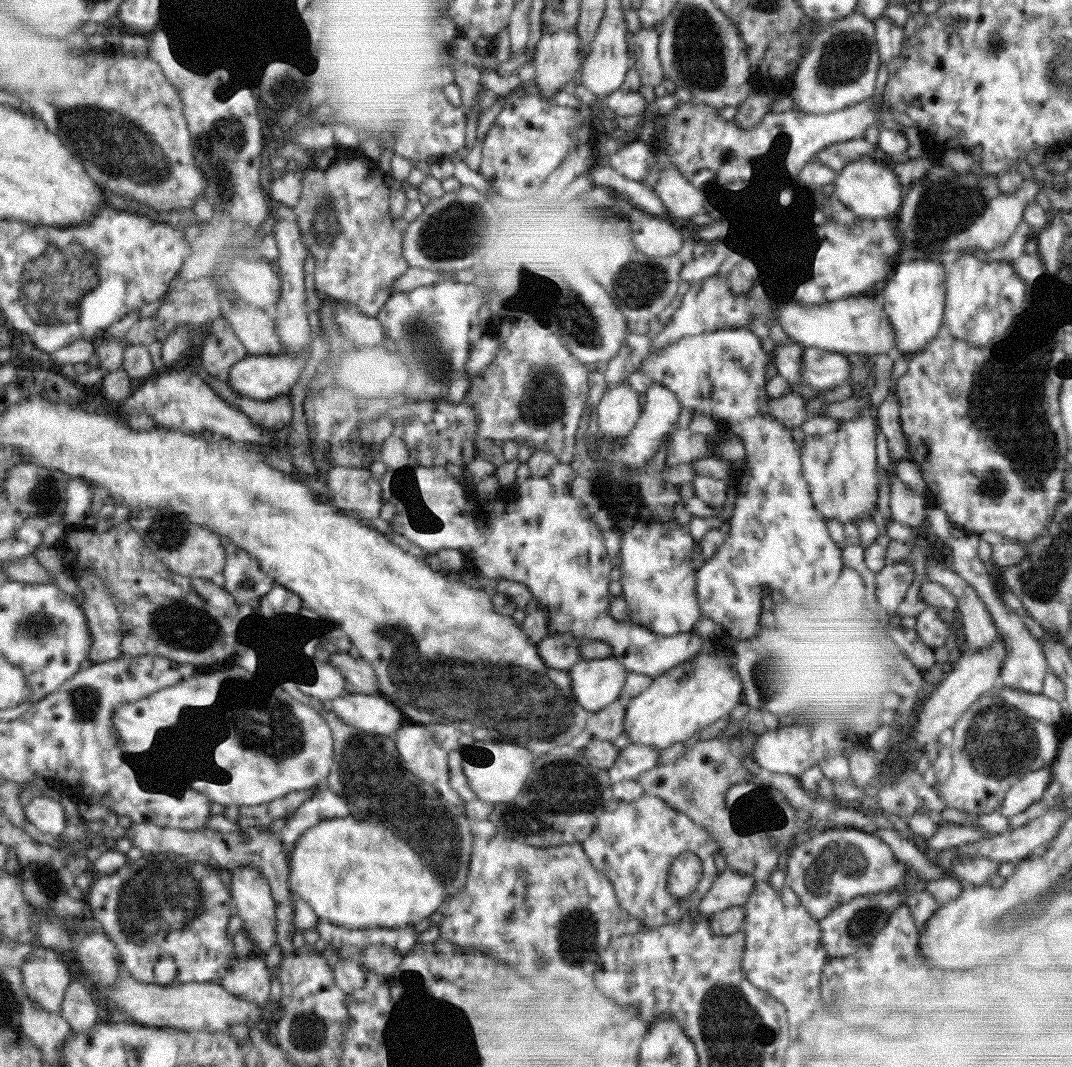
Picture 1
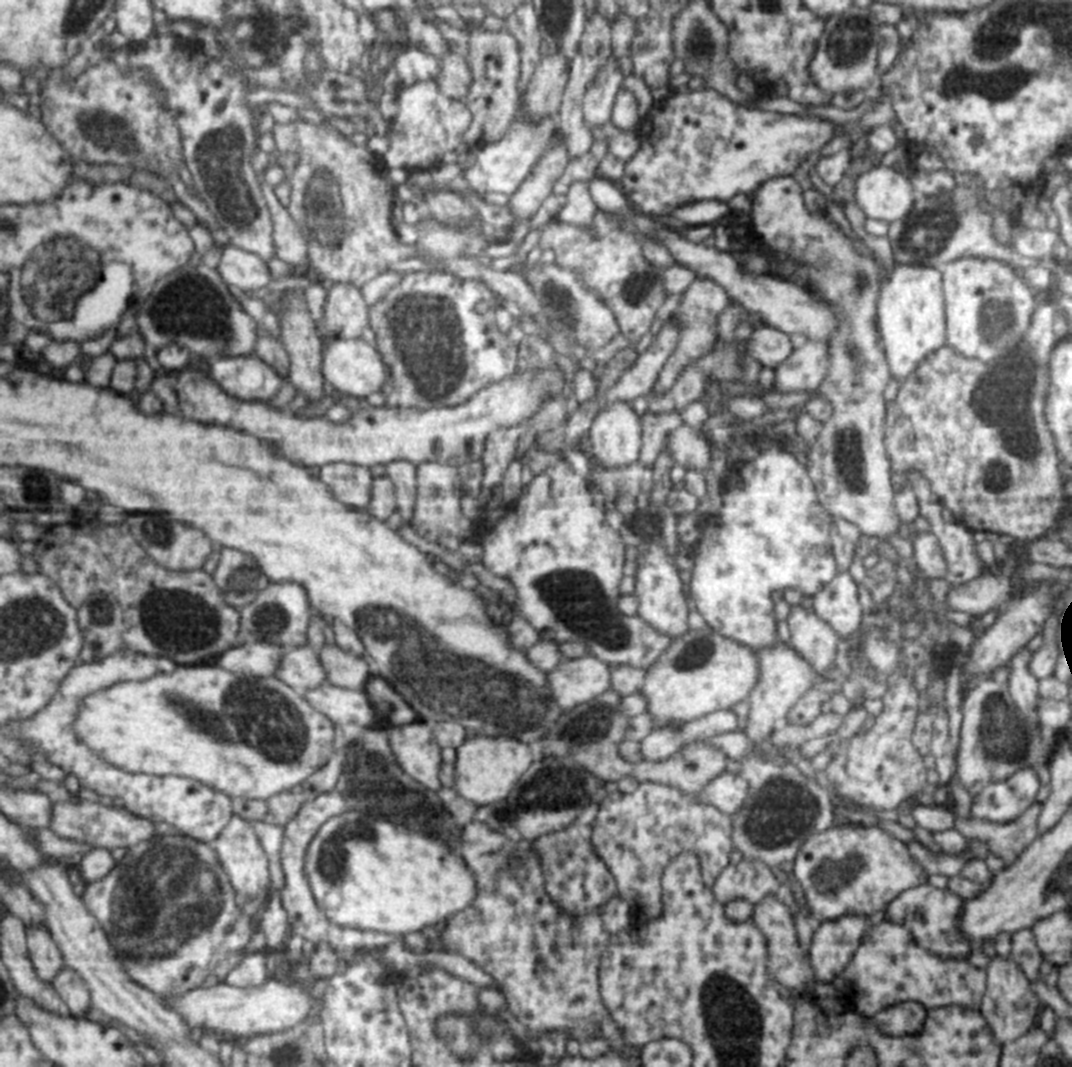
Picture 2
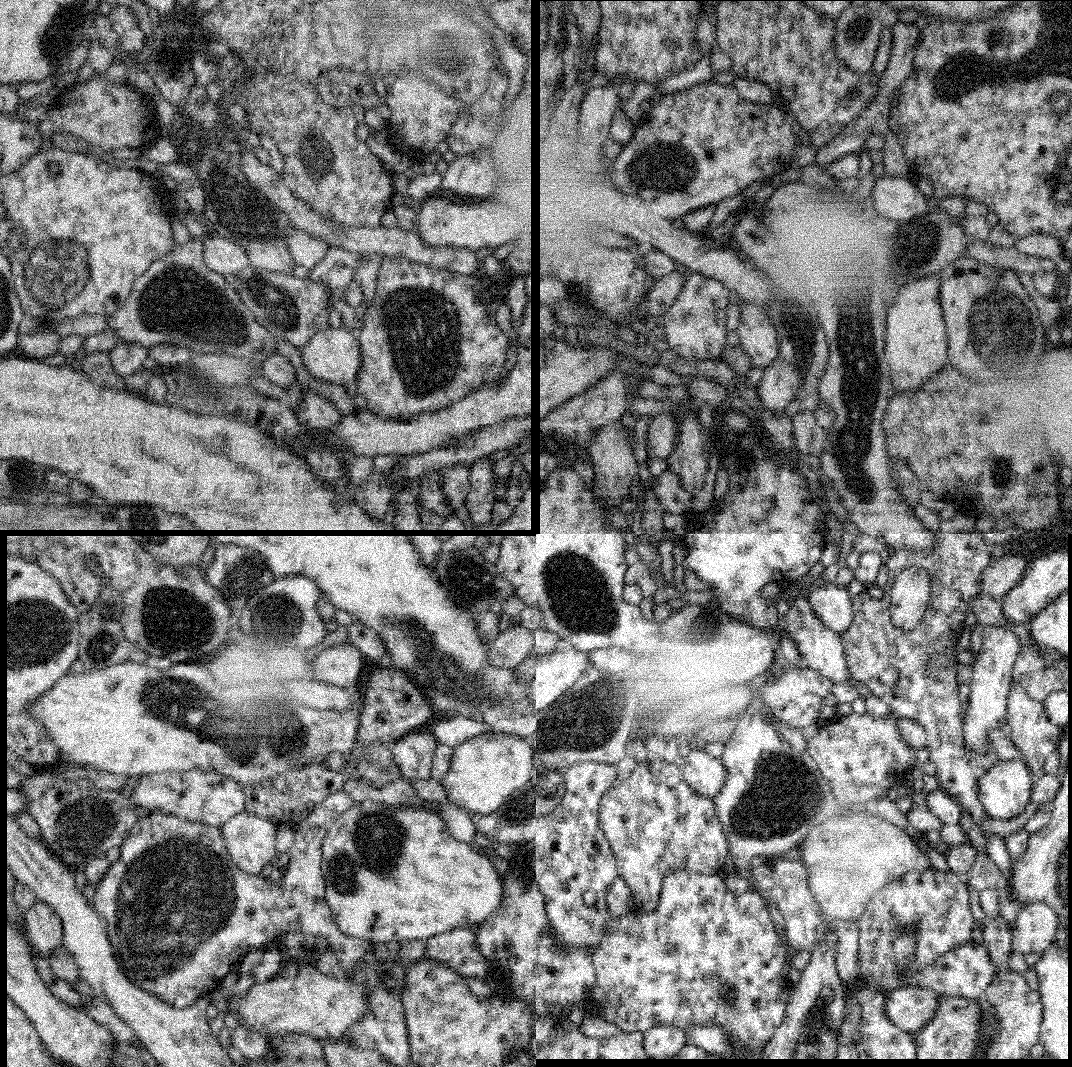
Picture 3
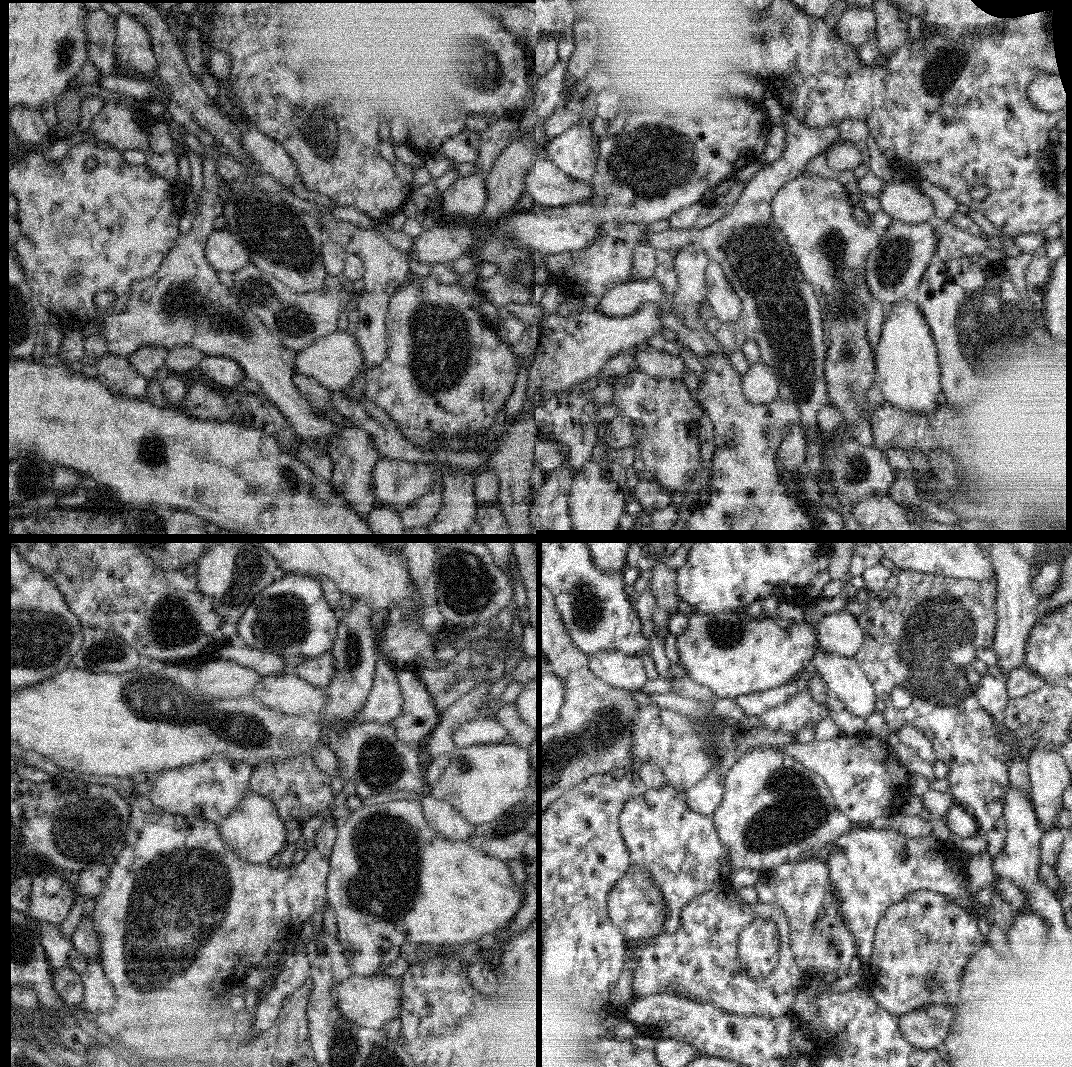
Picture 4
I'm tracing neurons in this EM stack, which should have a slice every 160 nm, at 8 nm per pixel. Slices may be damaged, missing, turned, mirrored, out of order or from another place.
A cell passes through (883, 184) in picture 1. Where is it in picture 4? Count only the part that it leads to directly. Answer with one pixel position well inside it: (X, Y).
(900, 200)

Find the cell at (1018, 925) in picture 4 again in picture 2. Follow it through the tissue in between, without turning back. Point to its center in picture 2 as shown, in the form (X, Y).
(1055, 935)

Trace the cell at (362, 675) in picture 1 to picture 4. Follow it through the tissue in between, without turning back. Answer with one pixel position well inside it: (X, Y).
(320, 671)

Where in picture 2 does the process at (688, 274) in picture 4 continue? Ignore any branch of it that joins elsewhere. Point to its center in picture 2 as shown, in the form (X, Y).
(704, 299)

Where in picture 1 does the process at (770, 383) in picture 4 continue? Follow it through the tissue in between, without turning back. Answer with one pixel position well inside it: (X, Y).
(823, 370)

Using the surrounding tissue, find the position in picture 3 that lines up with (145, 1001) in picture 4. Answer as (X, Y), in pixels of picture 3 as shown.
(140, 994)

